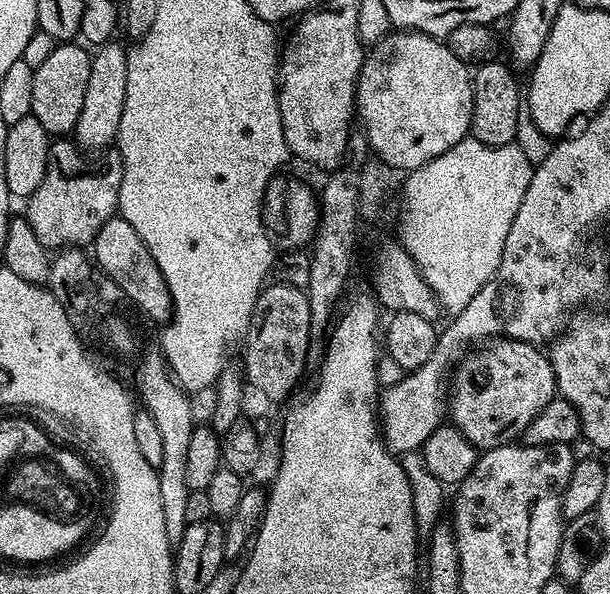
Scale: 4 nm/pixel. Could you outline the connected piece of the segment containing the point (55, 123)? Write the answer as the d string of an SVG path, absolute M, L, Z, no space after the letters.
M58 44L48 58L34 68L30 112L36 120L40 120L40 124L44 124L47 134L69 135L76 120L80 120L80 108L84 108L84 92L88 92L91 57L91 51L85 45Z

